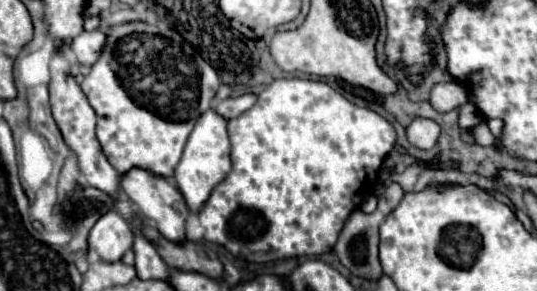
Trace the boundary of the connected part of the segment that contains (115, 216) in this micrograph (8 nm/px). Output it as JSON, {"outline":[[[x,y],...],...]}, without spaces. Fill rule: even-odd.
{"outline":[[[118,212],[104,214],[96,226],[90,230],[88,248],[94,250],[100,260],[112,264],[122,260],[122,256],[134,244],[134,230],[128,220],[124,220]]]}

